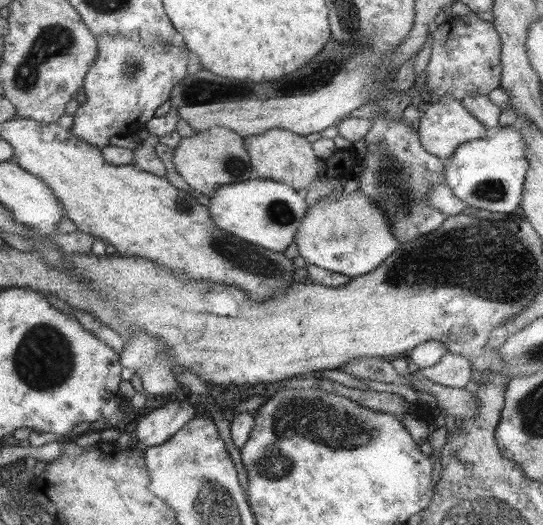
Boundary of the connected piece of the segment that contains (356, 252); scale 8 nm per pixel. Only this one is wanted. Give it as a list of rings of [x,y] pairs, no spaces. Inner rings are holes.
[[[359,188],[349,195],[341,193],[319,199],[312,207],[307,207],[307,214],[295,234],[295,244],[305,263],[351,278],[377,269],[399,248],[399,240],[395,239],[385,211],[371,203]]]

